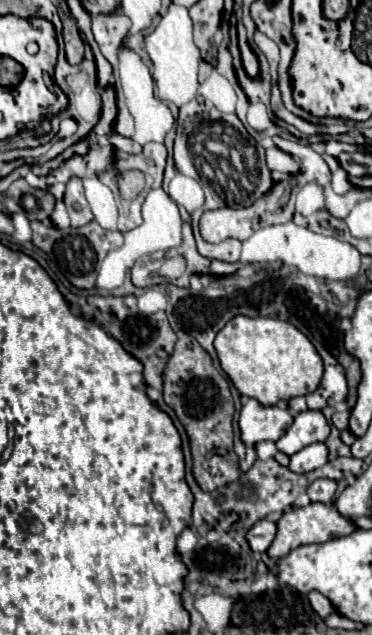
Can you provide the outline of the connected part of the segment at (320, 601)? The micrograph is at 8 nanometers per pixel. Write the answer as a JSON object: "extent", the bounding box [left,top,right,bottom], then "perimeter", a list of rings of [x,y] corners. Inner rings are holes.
{"extent":[307,592,334,618],"perimeter":[[[310,592],[310,594],[307,595],[307,598],[310,598],[312,608],[314,608],[322,618],[326,618],[328,614],[332,614],[332,612],[334,612],[332,602],[330,602],[324,594],[320,594],[320,592]]]}

